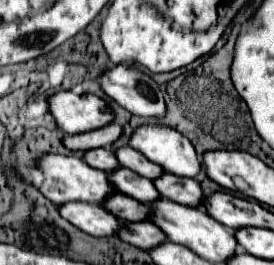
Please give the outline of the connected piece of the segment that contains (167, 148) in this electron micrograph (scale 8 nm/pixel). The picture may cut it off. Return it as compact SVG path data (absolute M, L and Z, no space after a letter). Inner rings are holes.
M143 125L135 129L131 147L143 151L147 159L159 163L165 171L179 177L195 177L201 171L201 161L191 141L179 131L163 125Z

